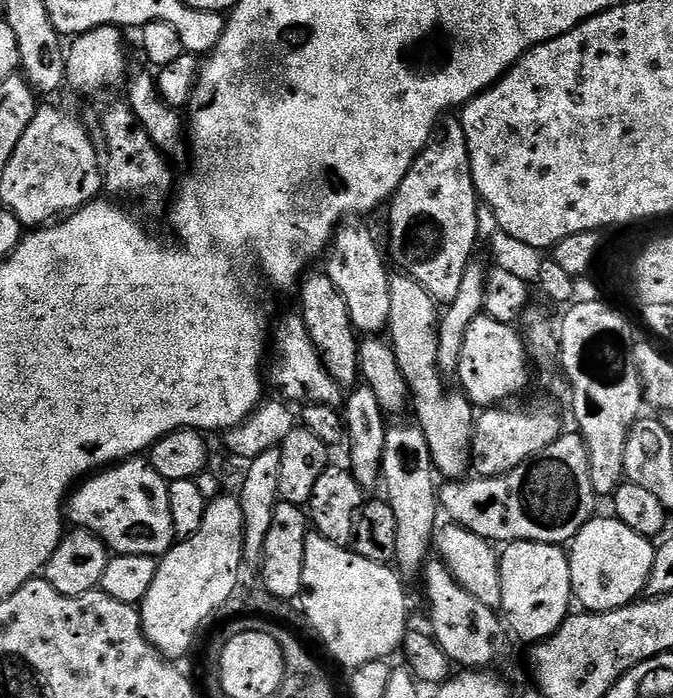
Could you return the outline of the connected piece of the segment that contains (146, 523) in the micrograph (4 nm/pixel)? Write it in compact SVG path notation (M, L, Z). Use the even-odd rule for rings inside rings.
M144 458L125 460L93 474L69 495L66 520L77 529L93 532L117 556L134 554L159 558L171 550L176 535L170 518L169 481L163 480Z

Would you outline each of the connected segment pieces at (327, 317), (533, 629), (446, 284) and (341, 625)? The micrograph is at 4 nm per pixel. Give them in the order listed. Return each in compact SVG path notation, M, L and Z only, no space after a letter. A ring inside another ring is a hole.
M327 274L305 275L299 285L299 292L301 308L299 311L304 317L306 330L320 355L320 361L326 366L330 378L334 378L334 382L338 382L341 389L351 389L361 379L361 341L358 339L356 328L350 322L350 310L346 310L346 298L342 298L342 294L338 294L338 286L334 286L334 282L330 282Z
M516 540L499 553L502 606L499 611L507 627L528 646L551 639L574 608L568 552L558 544L535 544Z
M445 119L439 125L439 135L429 143L427 148L422 150L420 157L412 163L412 169L406 174L406 178L402 178L402 182L398 186L398 190L393 194L388 212L388 248L386 244L386 252L390 257L391 263L397 264L399 271L405 276L414 278L414 282L418 282L418 286L422 286L422 290L426 290L426 294L430 294L436 299L437 305L447 306L454 302L454 298L458 294L458 290L462 287L462 274L466 274L466 266L468 261L473 259L474 253L472 252L478 245L478 237L476 231L478 230L478 214L476 213L476 206L478 197L476 194L476 187L472 181L472 167L470 166L470 154L468 153L468 139L464 133L463 123L459 119L448 120Z
M309 534L306 538L306 566L302 570L304 579L304 612L312 623L314 631L320 635L328 652L347 670L355 670L376 660L387 661L390 656L401 651L404 638L410 629L408 623L408 596L399 571L395 567L370 562L370 558L362 558L354 550L334 546L334 542L326 542L326 538Z

